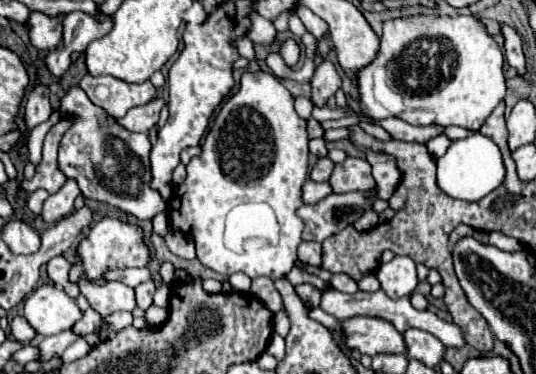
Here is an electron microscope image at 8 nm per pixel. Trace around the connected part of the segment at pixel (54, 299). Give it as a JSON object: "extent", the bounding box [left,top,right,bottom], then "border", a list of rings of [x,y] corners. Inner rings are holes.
{"extent":[23,285,81,335],"border":[[[41,285],[37,287],[27,299],[25,299],[25,313],[23,317],[29,321],[29,325],[41,333],[41,335],[57,335],[63,329],[71,329],[81,317],[81,309],[77,307],[77,301],[71,299],[63,289],[57,285]]]}

